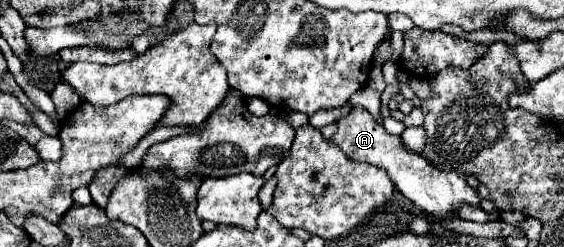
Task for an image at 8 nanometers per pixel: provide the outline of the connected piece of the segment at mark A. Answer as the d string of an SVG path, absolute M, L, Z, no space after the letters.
M353 107L349 115L337 121L339 131L333 135L333 143L355 163L369 163L381 169L387 169L391 181L395 187L411 199L421 211L429 211L433 217L439 219L455 219L457 217L457 205L479 205L481 197L475 189L471 189L461 175L455 171L441 171L427 163L421 155L407 151L401 145L401 139L397 135L389 135L383 125L379 125L363 107Z

